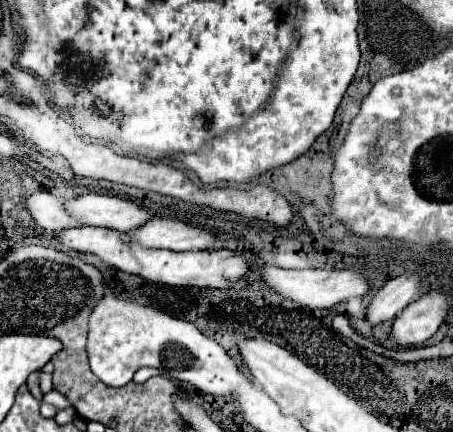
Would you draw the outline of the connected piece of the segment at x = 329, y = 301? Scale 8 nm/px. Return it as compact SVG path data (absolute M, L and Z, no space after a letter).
M262 267L262 275L256 277L256 281L262 281L268 289L276 291L282 297L290 297L290 301L310 307L310 309L330 309L336 303L350 299L350 297L362 297L370 291L370 283L356 271L344 269L344 271L324 271L324 269L280 269L280 267Z

